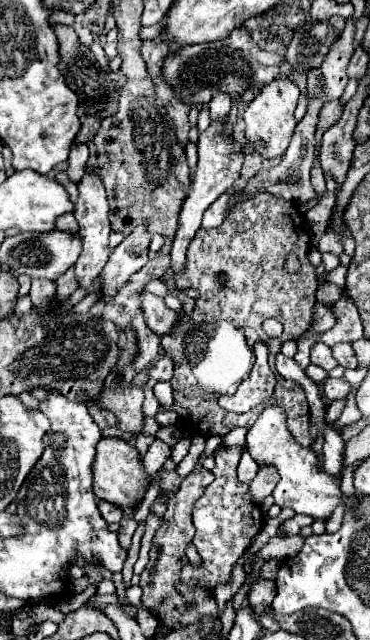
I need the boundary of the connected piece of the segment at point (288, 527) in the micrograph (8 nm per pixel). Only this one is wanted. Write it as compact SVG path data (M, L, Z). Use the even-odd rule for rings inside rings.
M296 514L296 516L292 516L290 520L284 520L282 524L280 524L280 536L292 536L292 534L298 534L298 530L300 528L304 528L304 526L310 526L314 520L310 520L308 516L302 516L302 514Z

